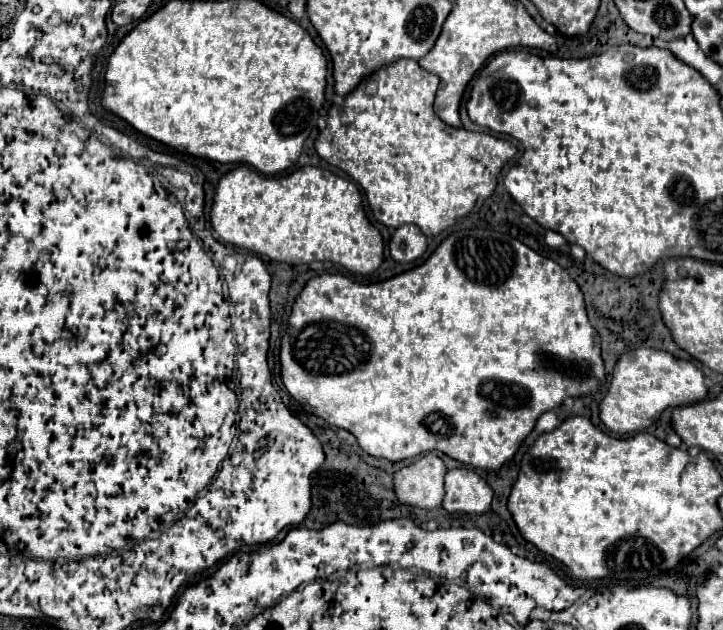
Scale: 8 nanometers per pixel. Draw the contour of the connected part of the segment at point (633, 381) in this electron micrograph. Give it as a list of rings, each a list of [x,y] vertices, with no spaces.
[[[632,349],[624,351],[612,371],[612,381],[598,405],[600,421],[616,433],[634,433],[648,429],[658,415],[668,407],[690,405],[706,397],[704,375],[694,363],[676,359],[668,351],[658,349]]]

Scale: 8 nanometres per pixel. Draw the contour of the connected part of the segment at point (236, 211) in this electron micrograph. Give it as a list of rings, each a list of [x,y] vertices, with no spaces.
[[[312,165],[286,175],[262,175],[252,167],[228,171],[216,185],[210,225],[224,245],[236,245],[288,265],[332,261],[354,273],[372,273],[382,263],[382,235],[366,219],[352,181]]]

